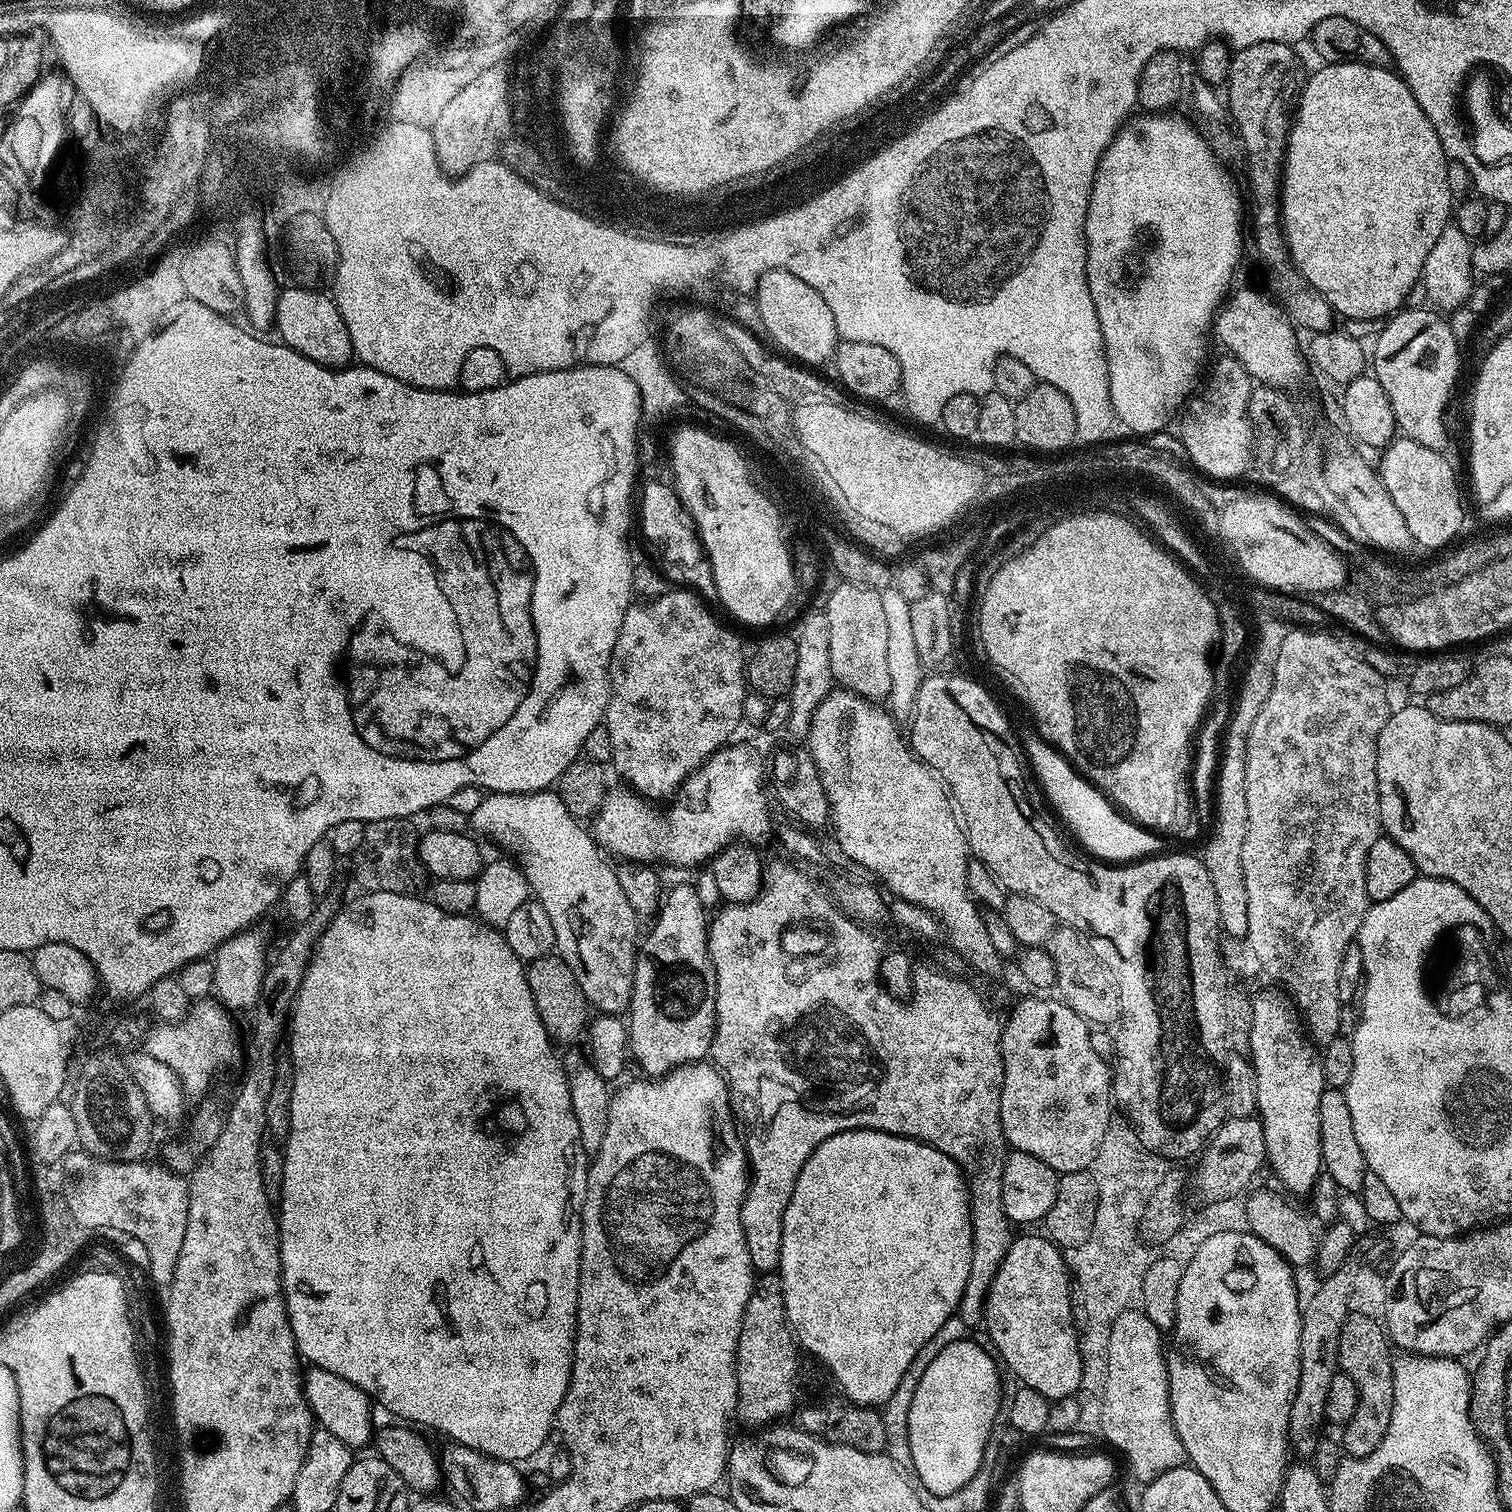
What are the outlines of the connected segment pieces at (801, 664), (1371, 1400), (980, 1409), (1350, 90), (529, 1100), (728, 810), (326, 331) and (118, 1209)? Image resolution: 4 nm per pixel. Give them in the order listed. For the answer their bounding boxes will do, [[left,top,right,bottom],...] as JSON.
[[786,611,834,742],[1336,1311,1394,1459],[909,1338,1001,1498],[1280,63,1453,321],[278,892,590,1462],[590,743,774,869],[275,286,353,368],[62,1150,188,1284]]

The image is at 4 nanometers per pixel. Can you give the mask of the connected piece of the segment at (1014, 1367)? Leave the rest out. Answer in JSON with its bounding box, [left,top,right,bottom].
[984,1236,1082,1400]

